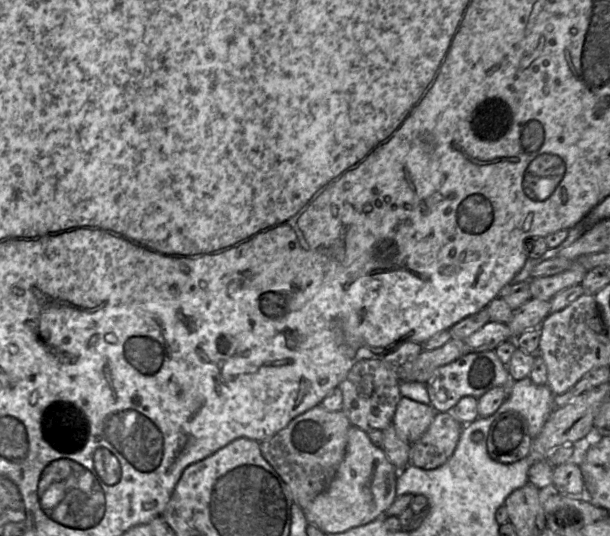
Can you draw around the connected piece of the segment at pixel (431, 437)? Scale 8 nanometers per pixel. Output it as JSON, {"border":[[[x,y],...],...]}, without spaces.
{"border":[[[436,412],[425,433],[410,446],[410,463],[424,470],[443,465],[453,454],[463,425],[449,412]]]}

